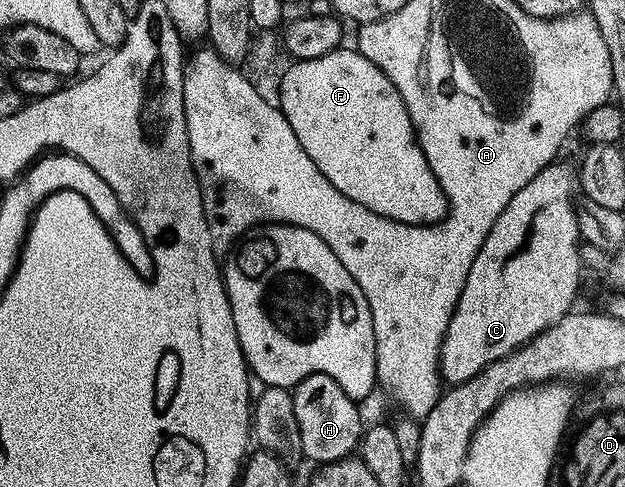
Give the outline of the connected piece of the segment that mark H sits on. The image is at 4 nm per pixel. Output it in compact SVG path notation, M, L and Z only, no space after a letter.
M322 372L311 374L297 383L292 394L295 418L299 422L300 455L314 460L317 466L324 466L352 457L358 451L363 431L361 412L357 409L360 407L358 401L350 398L347 390L343 390L343 386L335 382L335 378Z

